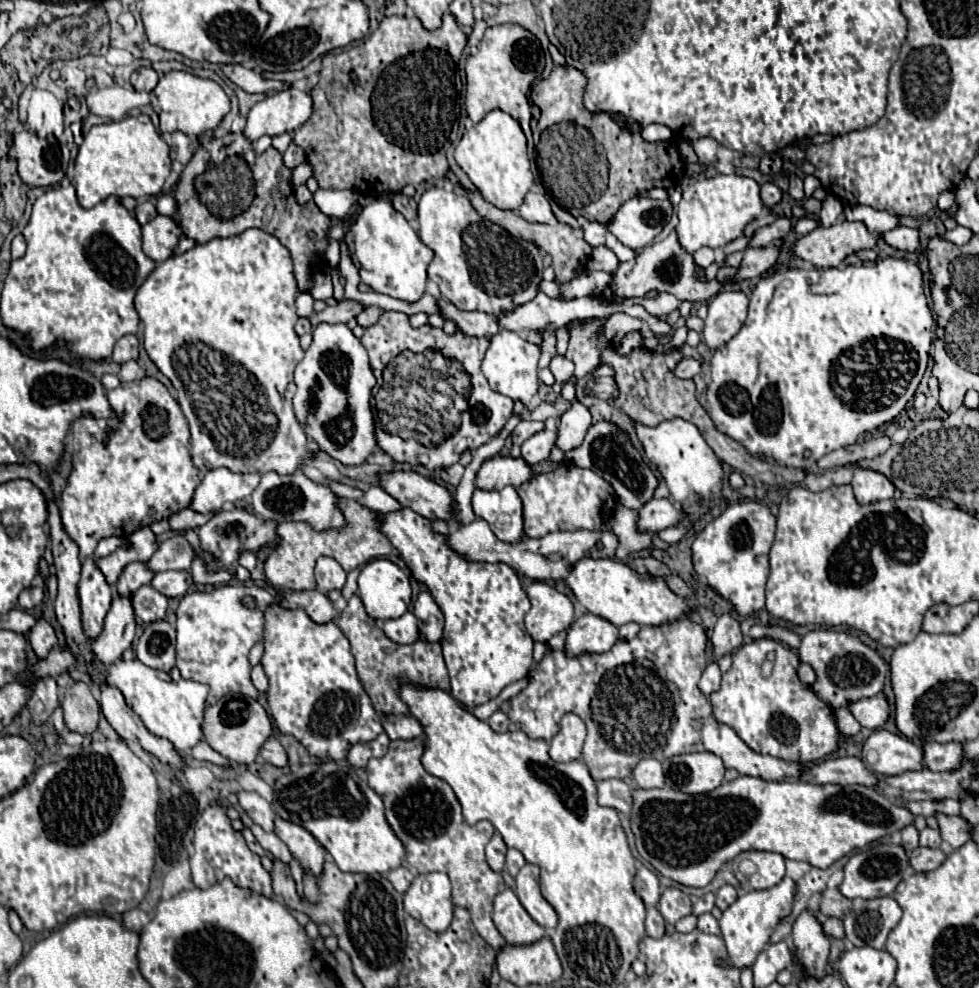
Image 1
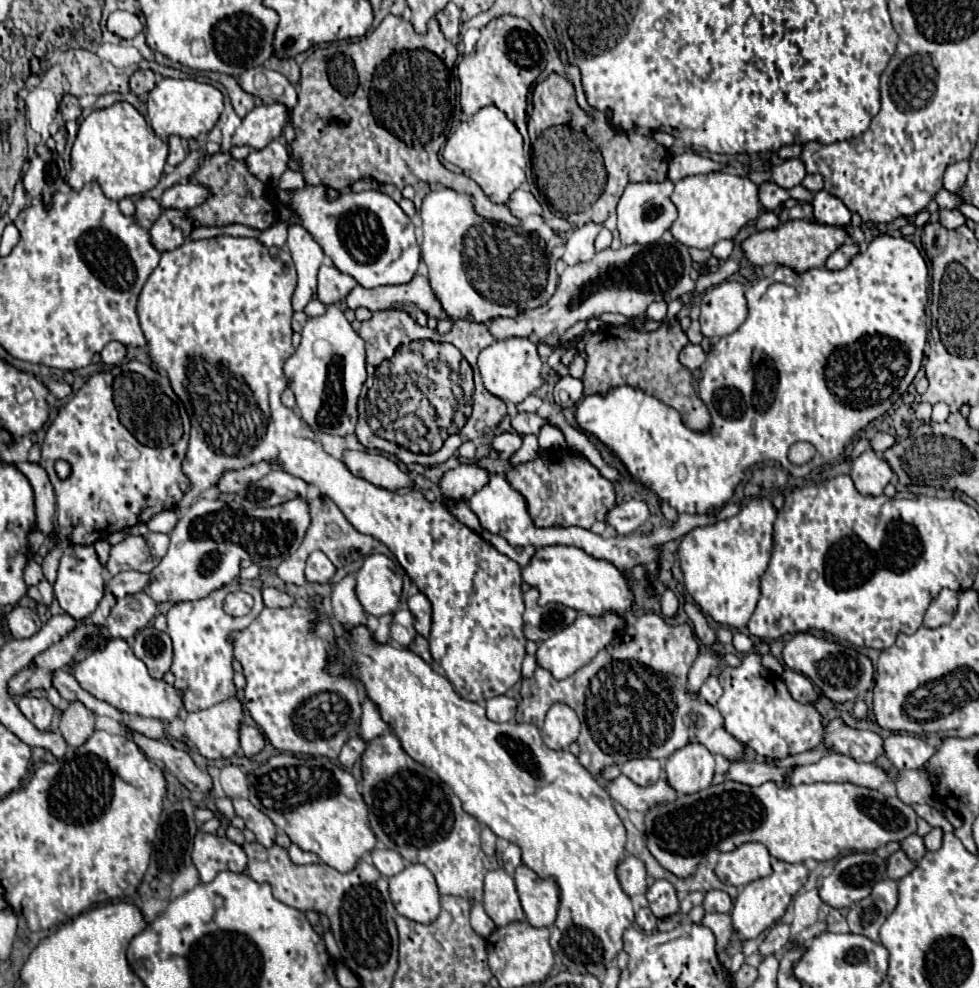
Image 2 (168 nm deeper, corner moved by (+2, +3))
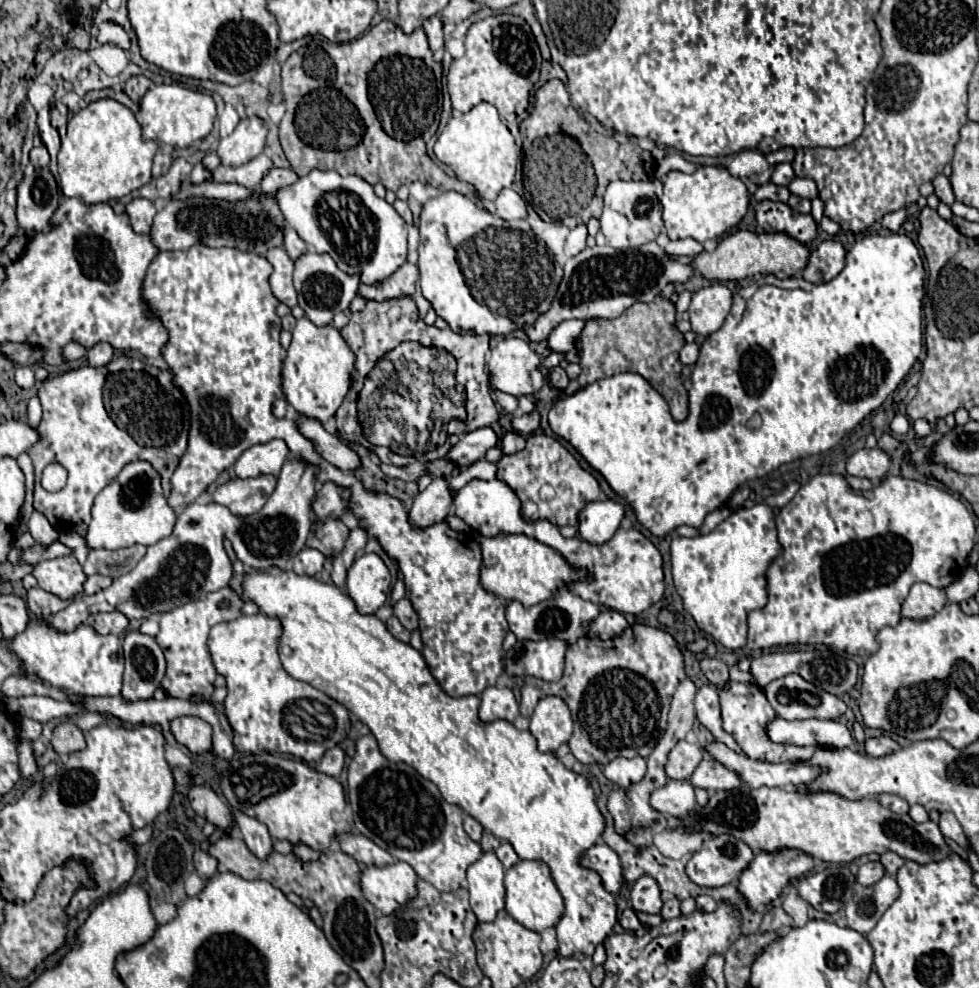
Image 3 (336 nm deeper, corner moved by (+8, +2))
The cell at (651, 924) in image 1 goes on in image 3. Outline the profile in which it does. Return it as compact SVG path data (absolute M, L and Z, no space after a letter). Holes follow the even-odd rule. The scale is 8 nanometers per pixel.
M626 908L622 914L620 914L620 926L624 928L624 930L628 930L628 932L634 932L634 930L638 930L638 928L642 928L642 924L640 924L640 920L636 918L636 914L634 914L634 910L632 908Z

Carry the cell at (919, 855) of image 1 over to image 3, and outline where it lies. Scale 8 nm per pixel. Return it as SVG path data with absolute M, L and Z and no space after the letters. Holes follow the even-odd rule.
M866 862L858 868L858 874L856 874L856 882L862 884L862 886L872 886L874 882L878 882L880 878L884 876L884 870L882 870L882 864L880 862Z

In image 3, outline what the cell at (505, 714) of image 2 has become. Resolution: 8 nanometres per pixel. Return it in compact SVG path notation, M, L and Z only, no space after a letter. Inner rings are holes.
M490 686L482 692L482 704L480 704L480 718L484 722L494 722L494 720L506 720L514 722L516 716L520 714L518 702L512 694L510 688L502 686Z

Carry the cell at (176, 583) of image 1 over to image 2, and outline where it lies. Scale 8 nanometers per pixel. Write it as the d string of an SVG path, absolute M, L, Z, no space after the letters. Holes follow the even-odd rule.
M124 571L106 581L108 591L112 591L116 599L130 593L144 591L148 585L150 585L150 573L140 573L140 571Z

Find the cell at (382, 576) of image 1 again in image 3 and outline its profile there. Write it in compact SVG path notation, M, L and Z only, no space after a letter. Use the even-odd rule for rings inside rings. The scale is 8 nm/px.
M362 554L348 568L346 592L360 614L374 614L390 590L390 572L378 554Z

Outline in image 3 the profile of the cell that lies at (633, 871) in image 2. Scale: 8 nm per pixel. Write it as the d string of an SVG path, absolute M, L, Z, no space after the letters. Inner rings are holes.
M604 842L594 844L592 848L588 848L582 854L580 864L592 872L596 872L602 880L602 886L616 894L622 888L622 864L618 862L618 854L614 850L610 850L610 846L606 846Z

